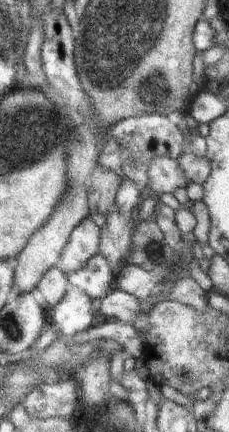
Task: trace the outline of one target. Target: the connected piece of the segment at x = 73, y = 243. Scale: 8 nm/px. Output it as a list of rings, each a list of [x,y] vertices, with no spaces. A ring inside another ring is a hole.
[[[88,216],[82,223],[71,231],[65,249],[61,251],[59,267],[66,276],[71,275],[75,269],[81,269],[91,257],[99,252],[101,244],[100,229]]]

